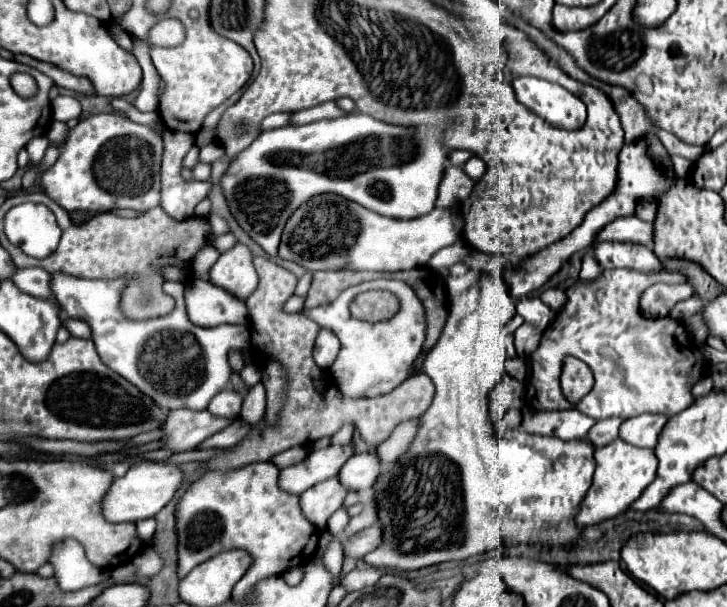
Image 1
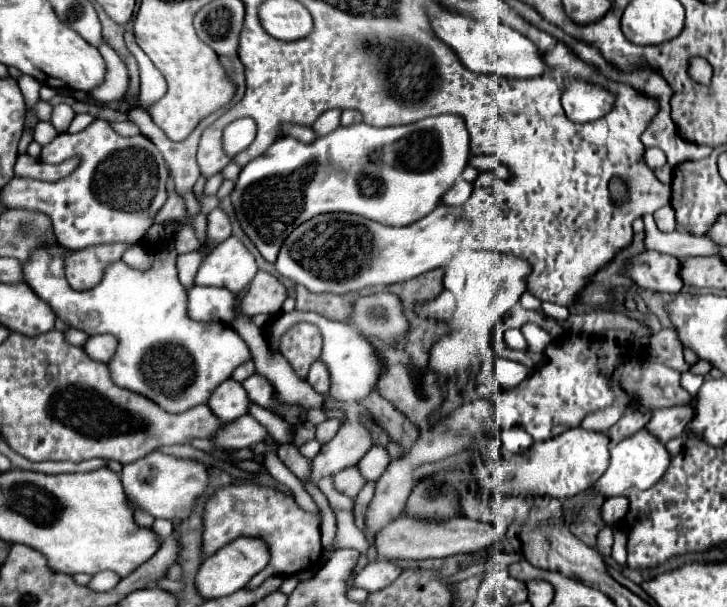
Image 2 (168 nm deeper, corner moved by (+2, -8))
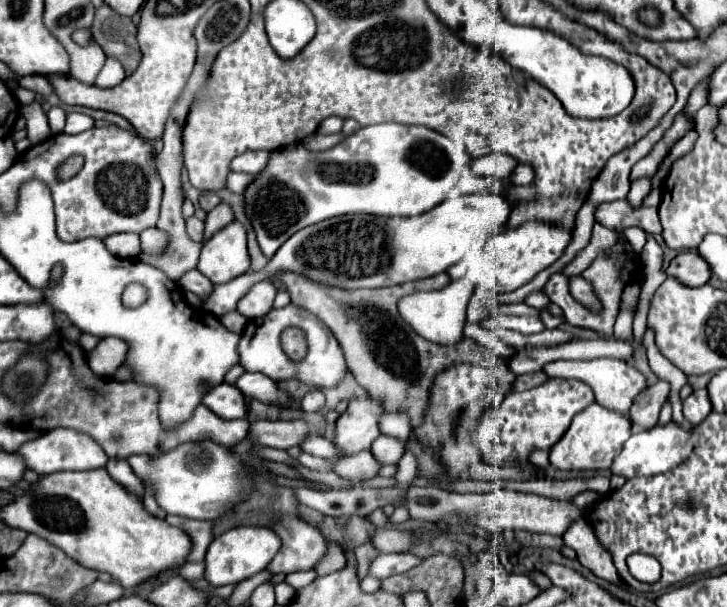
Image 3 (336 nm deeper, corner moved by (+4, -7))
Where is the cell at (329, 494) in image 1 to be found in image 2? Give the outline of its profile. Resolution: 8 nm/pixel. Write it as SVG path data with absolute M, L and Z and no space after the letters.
M357 466L345 468L339 474L335 474L335 488L339 492L347 494L349 498L355 498L363 486L365 486L365 480L363 480L363 476L361 476Z

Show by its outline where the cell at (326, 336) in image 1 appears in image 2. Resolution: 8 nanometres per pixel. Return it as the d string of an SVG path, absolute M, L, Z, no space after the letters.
M317 360L317 362L311 366L309 376L307 376L307 382L315 388L315 392L327 396L327 392L329 392L329 372L327 372L327 368L325 368L323 362Z

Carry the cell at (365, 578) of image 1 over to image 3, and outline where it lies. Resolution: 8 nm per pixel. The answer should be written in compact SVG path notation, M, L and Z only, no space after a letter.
M379 553L379 557L369 567L369 575L387 579L391 575L409 571L411 567L415 567L415 563L421 563L421 559L411 553Z

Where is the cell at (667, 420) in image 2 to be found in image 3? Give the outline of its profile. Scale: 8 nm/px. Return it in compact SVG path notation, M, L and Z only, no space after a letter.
M705 389L693 391L687 399L681 401L681 405L683 405L683 417L685 417L691 425L701 423L701 421L711 413L709 397L707 397L707 391L705 391Z

